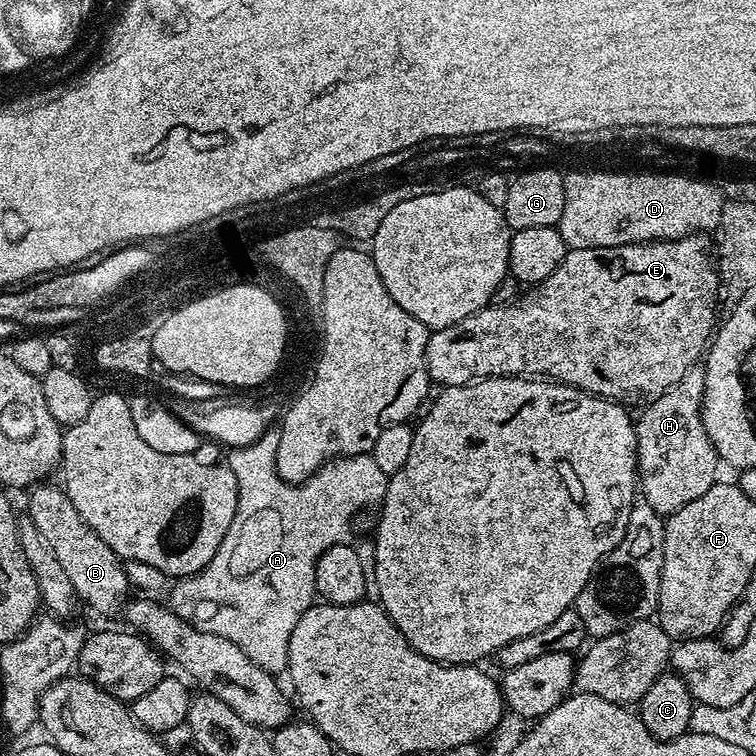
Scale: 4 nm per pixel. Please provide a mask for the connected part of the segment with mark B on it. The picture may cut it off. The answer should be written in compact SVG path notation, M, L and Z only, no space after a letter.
M40 484L31 489L27 519L32 520L38 532L47 537L48 544L54 549L59 565L66 570L79 599L96 612L112 612L116 607L117 611L129 595L130 577L124 572L124 564L116 552L110 550L110 546L106 546L106 542L102 542L102 538L98 538L90 526L86 526L78 510L74 510L67 493L59 487L56 489L46 485Z

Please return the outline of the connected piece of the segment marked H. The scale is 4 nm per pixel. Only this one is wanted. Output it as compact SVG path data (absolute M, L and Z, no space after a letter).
M697 366L686 370L662 398L647 405L635 421L636 466L638 488L642 498L654 510L667 518L686 502L702 498L712 484L717 483L718 457L700 417L700 402L704 399L704 370Z

